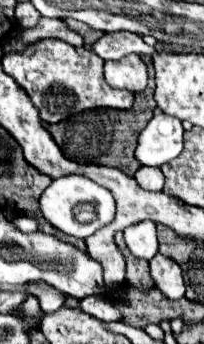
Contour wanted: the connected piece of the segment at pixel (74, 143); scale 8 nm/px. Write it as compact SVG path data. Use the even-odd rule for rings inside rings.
M150 67L148 87L142 93L136 93L136 101L130 111L118 111L118 109L84 111L84 113L68 117L56 125L46 125L46 129L68 159L72 159L76 163L94 163L94 165L116 167L132 177L136 173L136 169L140 167L140 163L134 159L136 141L138 141L140 131L152 119L154 109L156 109L154 75L152 75L152 67Z

